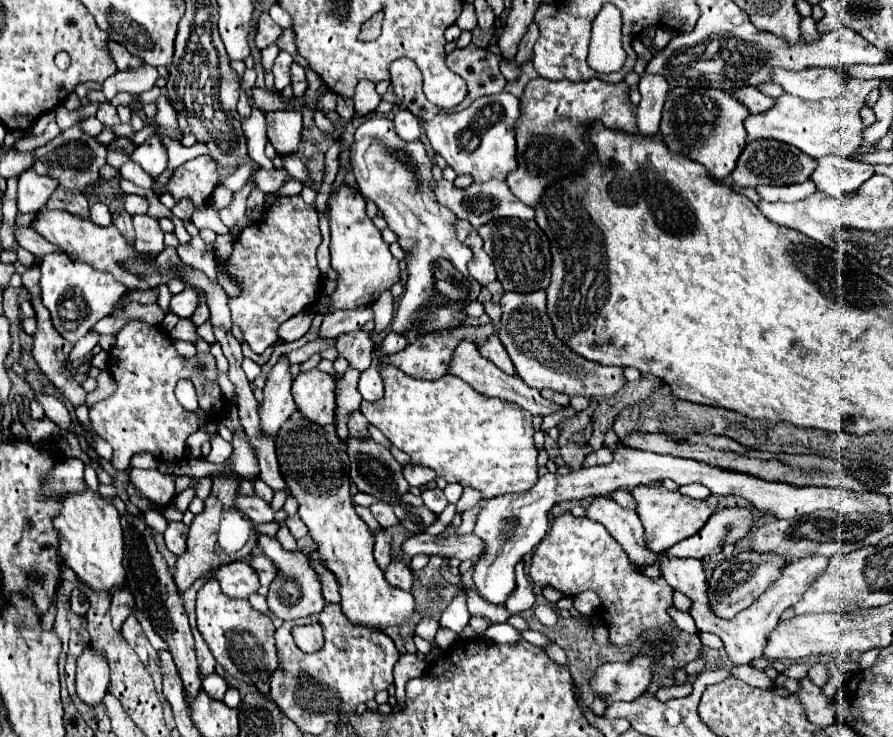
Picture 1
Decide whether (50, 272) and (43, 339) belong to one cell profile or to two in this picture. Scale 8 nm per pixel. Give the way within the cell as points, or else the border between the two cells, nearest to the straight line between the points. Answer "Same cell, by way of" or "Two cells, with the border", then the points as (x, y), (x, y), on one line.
Two cells, with the border (39, 261), (38, 264), (41, 272), (39, 285), (42, 302), (50, 311), (54, 328), (68, 342), (74, 344)

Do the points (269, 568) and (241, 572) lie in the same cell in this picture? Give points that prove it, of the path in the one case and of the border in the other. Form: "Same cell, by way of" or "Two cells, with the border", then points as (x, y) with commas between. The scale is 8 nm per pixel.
Two cells, with the border (248, 560), (249, 565), (257, 572), (260, 585)

